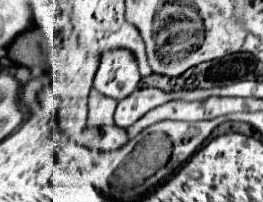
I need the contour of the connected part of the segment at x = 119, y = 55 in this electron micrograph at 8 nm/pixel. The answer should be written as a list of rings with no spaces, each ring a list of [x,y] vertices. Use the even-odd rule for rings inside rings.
[[[113,48],[103,54],[93,86],[105,96],[121,100],[139,88],[139,80],[141,74],[135,54],[125,48]]]

